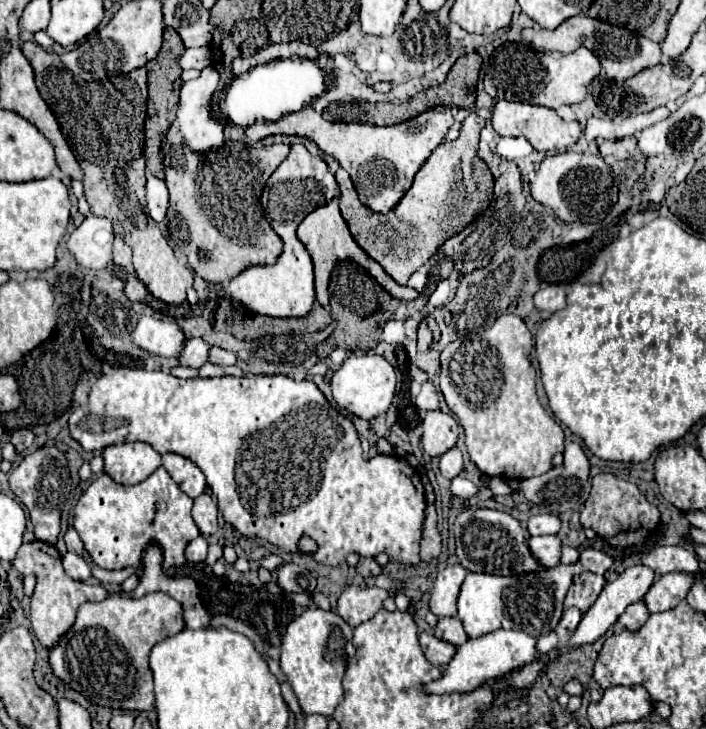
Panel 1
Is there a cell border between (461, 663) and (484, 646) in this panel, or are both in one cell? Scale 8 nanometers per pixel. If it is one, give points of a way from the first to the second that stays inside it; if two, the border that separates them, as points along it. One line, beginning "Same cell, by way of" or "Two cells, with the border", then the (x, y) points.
Same cell, by way of (473, 656)

